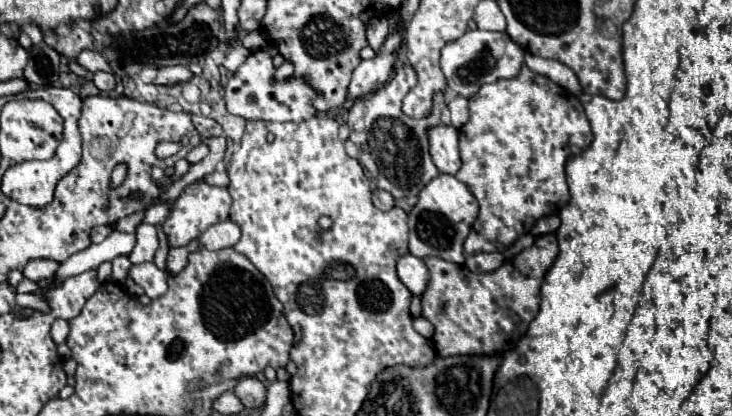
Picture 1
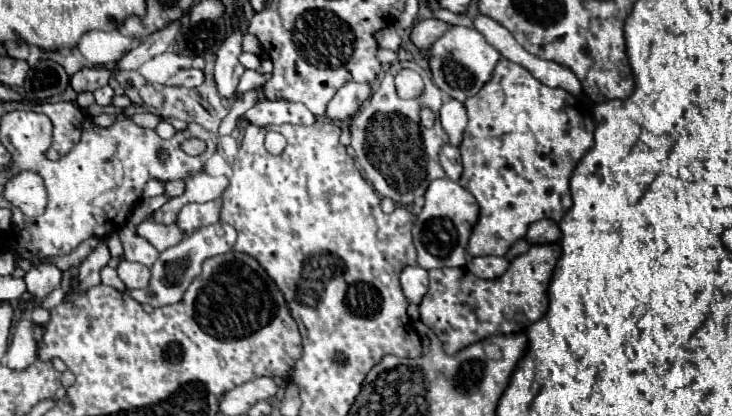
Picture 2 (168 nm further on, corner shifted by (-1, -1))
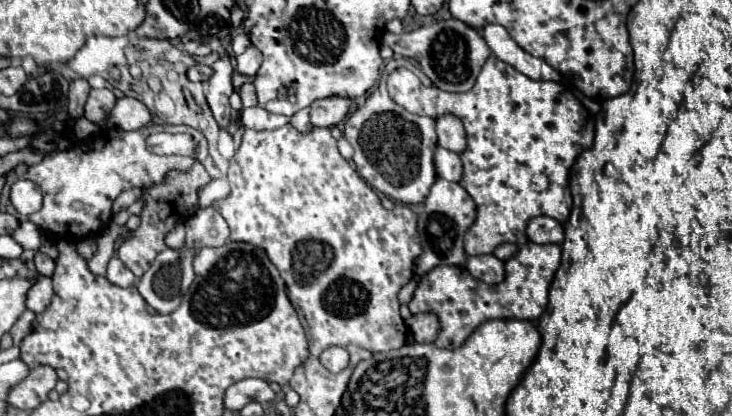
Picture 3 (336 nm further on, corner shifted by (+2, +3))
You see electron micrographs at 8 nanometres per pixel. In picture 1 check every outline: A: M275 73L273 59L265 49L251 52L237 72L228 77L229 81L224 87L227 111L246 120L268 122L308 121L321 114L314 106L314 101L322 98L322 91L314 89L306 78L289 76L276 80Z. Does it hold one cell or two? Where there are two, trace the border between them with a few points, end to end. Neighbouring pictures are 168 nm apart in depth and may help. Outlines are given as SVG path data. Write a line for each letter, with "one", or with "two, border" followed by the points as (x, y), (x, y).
A: one

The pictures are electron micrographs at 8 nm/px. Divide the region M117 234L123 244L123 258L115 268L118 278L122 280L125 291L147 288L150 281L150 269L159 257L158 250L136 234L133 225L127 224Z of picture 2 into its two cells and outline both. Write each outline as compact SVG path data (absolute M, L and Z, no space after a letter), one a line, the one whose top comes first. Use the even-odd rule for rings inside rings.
M125 225L124 228L117 231L117 234L120 236L124 248L123 260L143 264L147 268L151 268L155 264L159 257L158 250L148 240L138 236L133 225Z
M123 258L120 265L115 268L118 278L122 280L125 291L147 288L151 275L150 269L143 266L143 264L128 262L128 260L123 260Z

